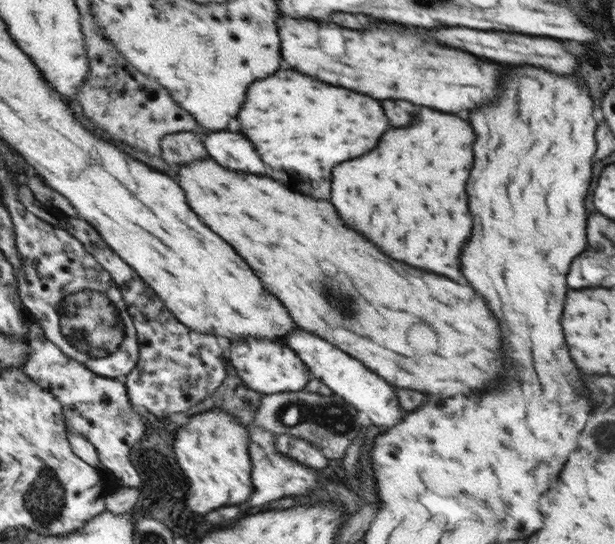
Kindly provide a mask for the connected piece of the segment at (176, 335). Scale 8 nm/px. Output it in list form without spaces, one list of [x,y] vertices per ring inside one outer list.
[[[67,216],[66,221],[68,221],[68,231],[82,240],[86,249],[92,255],[97,256],[117,280],[117,284],[121,287],[125,300],[130,306],[130,313],[138,324],[139,339],[141,340],[141,361],[133,373],[128,376],[126,383],[134,408],[142,415],[149,414],[153,418],[168,418],[174,413],[188,411],[190,407],[194,407],[200,401],[204,401],[206,397],[210,397],[218,387],[222,387],[222,383],[226,381],[226,357],[224,357],[224,349],[220,345],[220,339],[212,333],[202,333],[201,331],[198,333],[182,321],[178,321],[176,315],[160,299],[160,295],[156,291],[152,291],[150,284],[105,240],[105,237],[94,224],[82,217]]]

